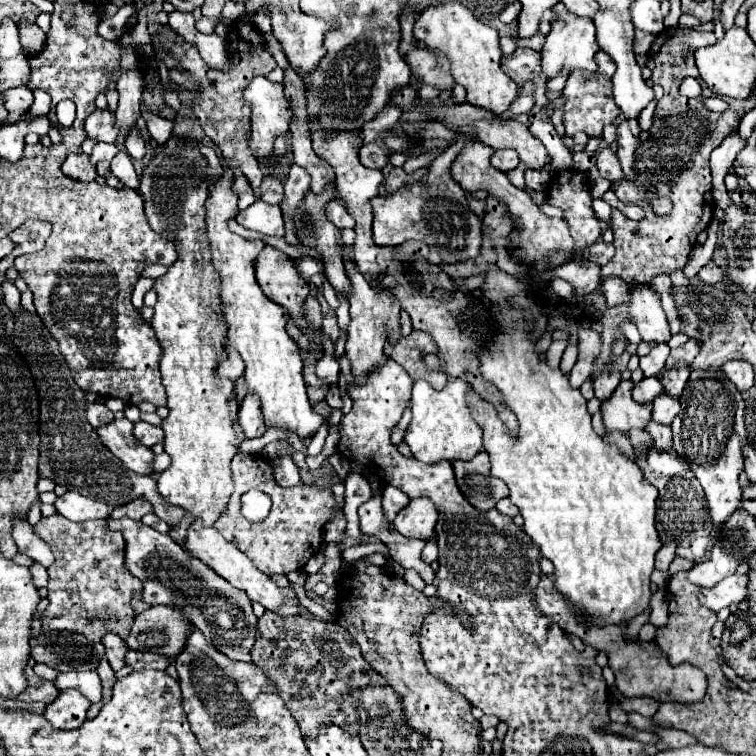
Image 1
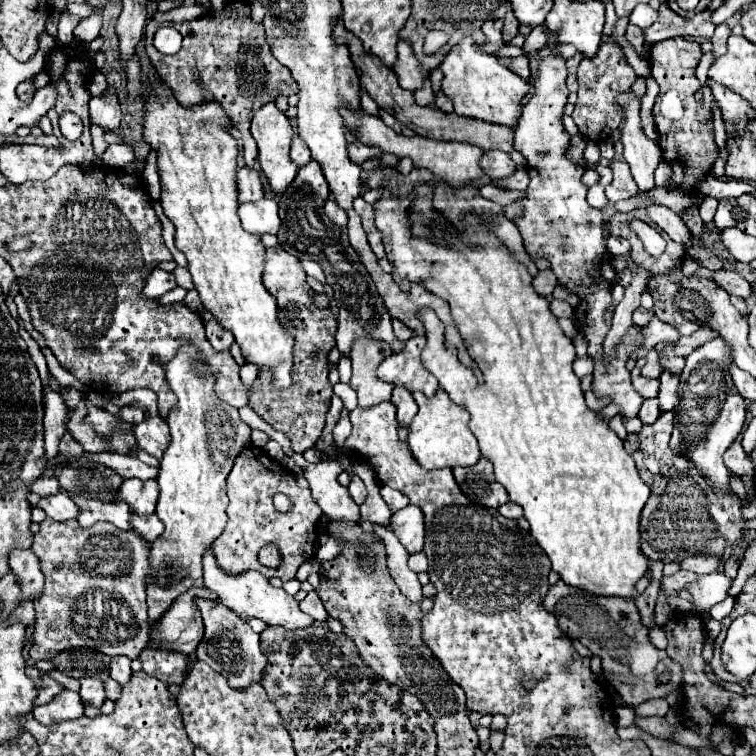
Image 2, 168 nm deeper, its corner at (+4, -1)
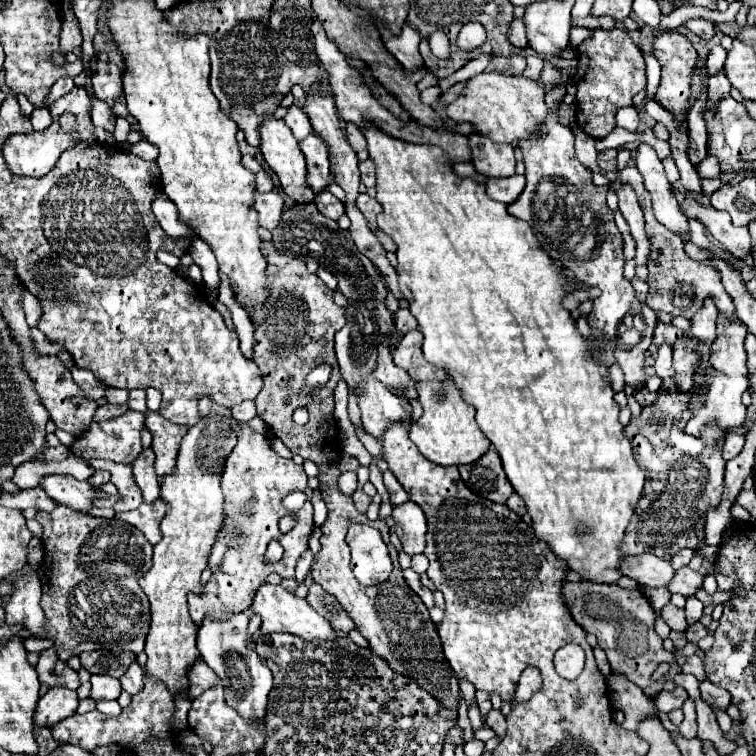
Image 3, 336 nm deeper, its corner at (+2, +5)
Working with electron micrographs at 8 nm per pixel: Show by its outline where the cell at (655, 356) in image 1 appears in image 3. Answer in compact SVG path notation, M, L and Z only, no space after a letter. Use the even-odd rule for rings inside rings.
M663 344L657 352L657 360L655 360L655 374L661 378L671 378L675 374L673 366L671 366L671 346Z

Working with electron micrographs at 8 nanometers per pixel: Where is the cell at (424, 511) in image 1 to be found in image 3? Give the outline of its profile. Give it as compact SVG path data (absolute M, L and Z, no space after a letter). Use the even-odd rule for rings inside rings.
M409 500L393 508L393 520L395 534L399 536L403 550L409 556L421 554L425 550L425 532L427 532L427 520L423 510Z

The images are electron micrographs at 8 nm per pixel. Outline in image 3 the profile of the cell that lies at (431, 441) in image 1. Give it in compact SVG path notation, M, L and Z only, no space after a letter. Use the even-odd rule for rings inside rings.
M453 380L417 382L415 388L423 406L423 416L411 424L409 436L427 460L439 466L461 466L479 460L489 450L491 442L475 422L475 408L463 400L461 390L457 390Z

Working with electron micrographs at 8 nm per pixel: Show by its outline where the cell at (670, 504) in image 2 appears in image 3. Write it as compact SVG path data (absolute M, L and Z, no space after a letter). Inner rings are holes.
M665 378L659 396L655 404L645 406L641 416L633 416L629 426L625 426L625 436L633 446L635 460L637 464L645 470L645 488L643 494L635 506L635 514L631 516L631 522L625 530L625 538L621 542L621 552L635 556L643 552L651 552L663 560L669 560L673 554L677 554L681 548L697 548L697 536L695 536L695 522L699 520L701 512L707 512L711 506L717 506L721 502L721 492L723 492L723 472L725 472L725 460L721 458L721 442L715 442L717 434L723 438L723 430L715 428L703 428L701 436L687 436L683 432L683 426L689 422L691 412L689 412L689 402L691 402L691 392L681 392L675 386L675 378ZM657 420L663 420L661 426L657 426Z

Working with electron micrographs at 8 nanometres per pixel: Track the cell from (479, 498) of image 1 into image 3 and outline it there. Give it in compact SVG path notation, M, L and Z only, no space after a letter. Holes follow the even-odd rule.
M491 448L477 462L469 466L459 466L463 482L481 498L491 502L507 502L507 498L515 492L507 474L503 472L499 454Z

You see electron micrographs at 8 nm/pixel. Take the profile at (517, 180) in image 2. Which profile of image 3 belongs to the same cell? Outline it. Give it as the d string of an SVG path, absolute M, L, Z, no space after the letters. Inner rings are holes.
M513 174L511 178L501 178L501 180L487 180L487 194L503 204L515 202L525 188L525 176Z

